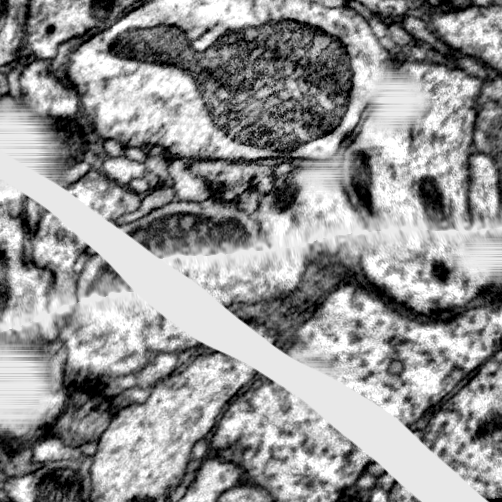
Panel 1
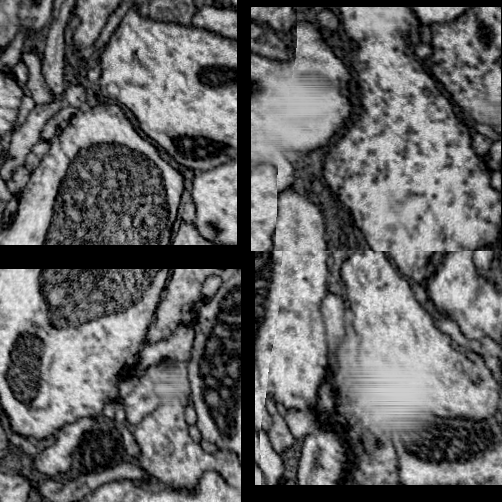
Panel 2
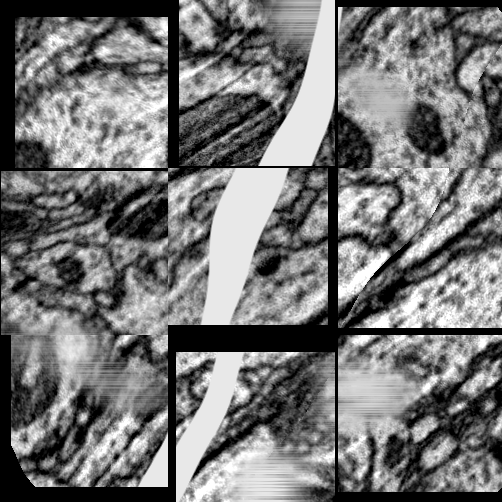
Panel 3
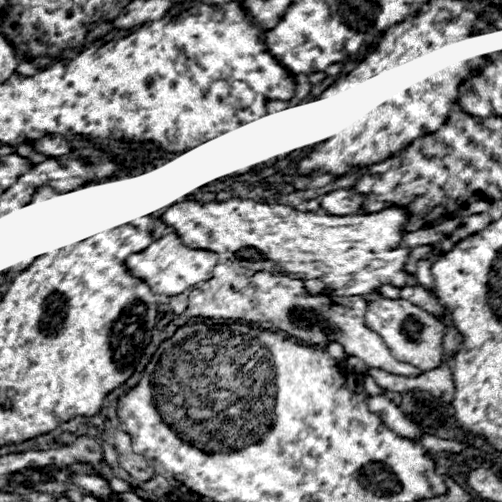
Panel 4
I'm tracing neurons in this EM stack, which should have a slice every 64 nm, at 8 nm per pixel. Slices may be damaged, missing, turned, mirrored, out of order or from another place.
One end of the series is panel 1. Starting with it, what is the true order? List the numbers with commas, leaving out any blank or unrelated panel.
1, 2, 4, 3

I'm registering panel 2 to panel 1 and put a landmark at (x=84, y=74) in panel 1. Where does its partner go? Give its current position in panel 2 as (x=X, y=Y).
(x=43, y=417)

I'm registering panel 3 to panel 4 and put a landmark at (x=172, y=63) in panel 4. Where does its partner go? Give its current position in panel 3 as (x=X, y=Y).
(x=423, y=353)

